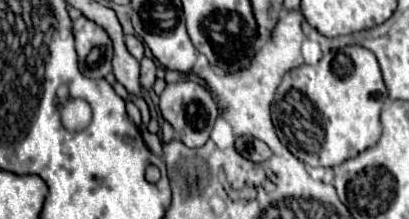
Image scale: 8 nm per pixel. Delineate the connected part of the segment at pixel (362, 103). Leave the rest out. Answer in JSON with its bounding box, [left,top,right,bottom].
[290,45,388,167]

